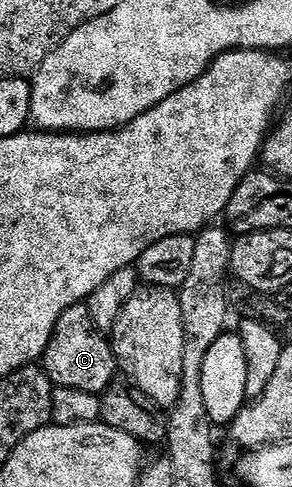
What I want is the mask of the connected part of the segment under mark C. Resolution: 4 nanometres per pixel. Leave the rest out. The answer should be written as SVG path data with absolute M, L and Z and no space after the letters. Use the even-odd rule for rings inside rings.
M85 304L68 308L48 340L48 348L42 353L40 365L55 386L80 388L80 392L92 392L101 396L116 381L118 361L114 359L111 339L92 320Z

